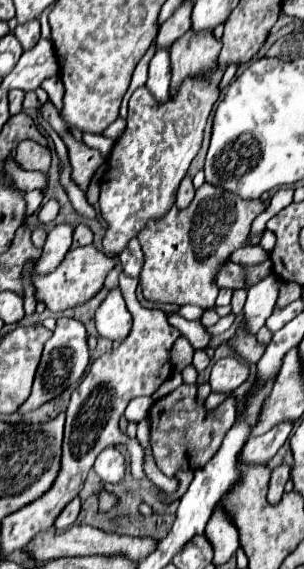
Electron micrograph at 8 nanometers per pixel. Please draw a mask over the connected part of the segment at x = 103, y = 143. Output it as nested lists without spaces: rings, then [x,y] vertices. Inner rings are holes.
[[[83,133],[83,143],[89,147],[99,150],[104,159],[107,159],[114,146],[113,140],[106,138],[101,134],[93,135]]]

